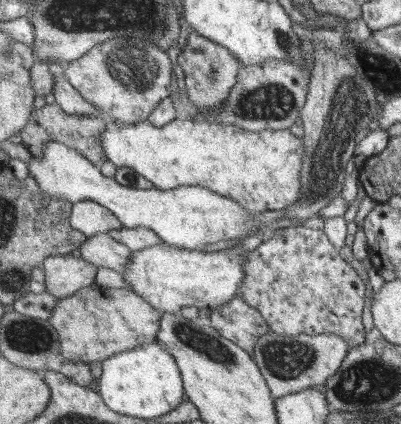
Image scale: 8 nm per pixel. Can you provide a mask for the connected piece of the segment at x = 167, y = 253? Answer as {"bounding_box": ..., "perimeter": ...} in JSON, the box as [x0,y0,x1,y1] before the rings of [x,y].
{"bounding_box":[122,235,260,314],"perimeter":[[[251,235],[235,247],[217,252],[204,252],[186,250],[163,241],[144,250],[133,251],[129,258],[131,262],[122,274],[130,290],[141,295],[162,313],[174,314],[179,312],[182,306],[219,308],[235,296],[242,296],[241,284],[247,276],[243,264],[247,261],[247,254],[256,250],[260,242],[260,235]]]}

